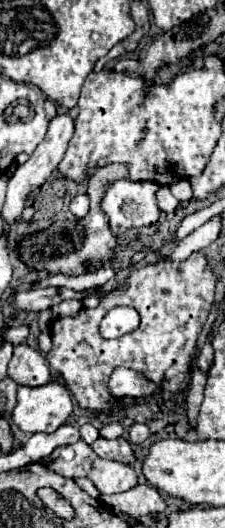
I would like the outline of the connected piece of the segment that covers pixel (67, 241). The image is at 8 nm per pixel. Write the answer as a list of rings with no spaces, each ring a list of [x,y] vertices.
[[[110,164],[110,166],[102,166],[96,168],[96,172],[88,178],[88,190],[90,190],[90,214],[82,220],[76,220],[74,228],[72,224],[68,224],[66,220],[58,220],[54,222],[48,230],[42,230],[40,234],[32,234],[20,248],[20,258],[34,270],[48,270],[50,274],[66,274],[66,276],[78,276],[86,272],[86,264],[94,264],[94,262],[104,262],[108,258],[112,258],[112,250],[116,246],[116,238],[110,232],[106,214],[98,208],[98,200],[102,200],[102,192],[106,190],[106,186],[114,180],[120,178],[128,178],[126,172],[126,164]]]

